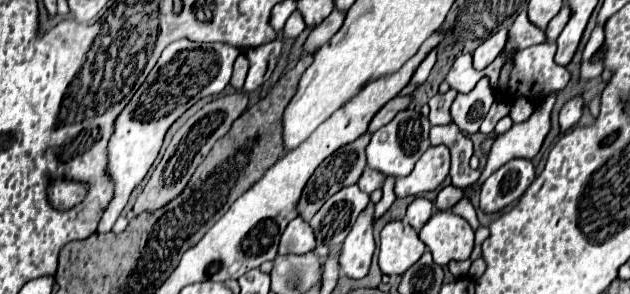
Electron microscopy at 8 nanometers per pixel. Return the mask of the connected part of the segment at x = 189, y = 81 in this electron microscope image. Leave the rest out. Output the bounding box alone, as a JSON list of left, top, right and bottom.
[97,38,237,232]

